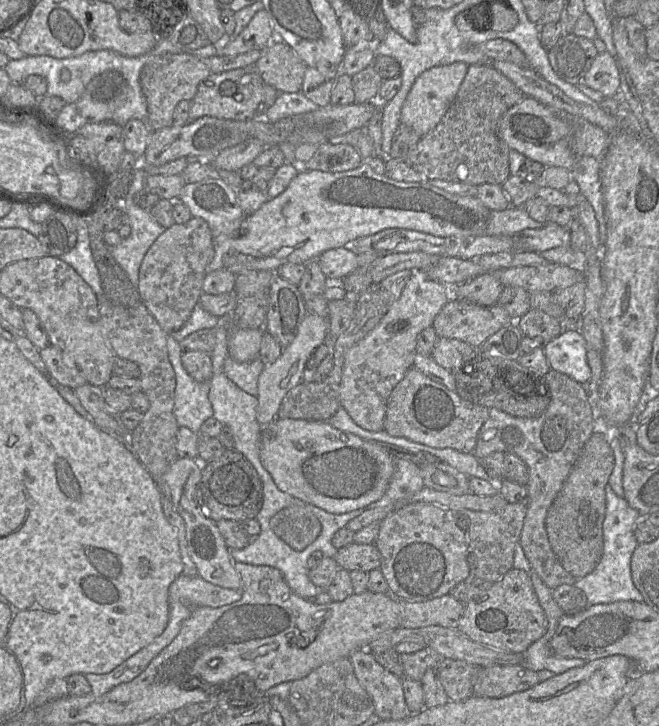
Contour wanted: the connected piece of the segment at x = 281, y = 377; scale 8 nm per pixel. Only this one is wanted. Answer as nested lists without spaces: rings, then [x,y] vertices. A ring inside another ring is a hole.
[[[308,314],[301,323],[295,339],[282,350],[280,357],[272,364],[264,365],[258,379],[258,406],[256,419],[262,428],[271,424],[277,417],[279,407],[289,390],[301,384],[305,365],[313,351],[321,344],[328,342],[328,319]]]

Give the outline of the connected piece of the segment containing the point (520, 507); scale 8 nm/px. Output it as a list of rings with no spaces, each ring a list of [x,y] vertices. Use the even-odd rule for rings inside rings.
[[[424,487],[411,497],[411,502],[439,505],[454,513],[464,513],[469,518],[466,531],[469,547],[468,565],[476,578],[494,583],[513,568],[514,550],[519,543],[527,513],[525,503],[510,503],[500,494],[479,496],[474,494],[453,495]]]

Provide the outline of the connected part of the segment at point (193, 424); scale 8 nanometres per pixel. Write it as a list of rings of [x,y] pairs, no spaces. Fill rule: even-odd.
[[[171,335],[167,337],[167,351],[176,378],[174,416],[180,427],[199,433],[201,425],[213,417],[213,408],[208,399],[210,381],[198,382],[187,373],[181,360],[183,351]]]

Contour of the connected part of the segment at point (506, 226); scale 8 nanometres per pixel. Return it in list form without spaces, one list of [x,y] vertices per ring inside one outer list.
[[[509,206],[505,210],[490,211],[485,234],[513,236],[521,230],[541,228],[543,225],[532,219],[523,206]]]

